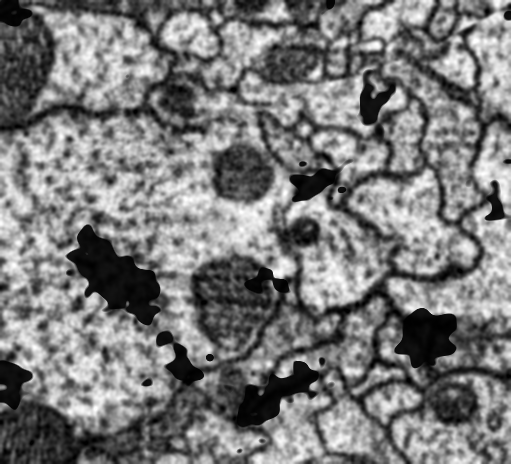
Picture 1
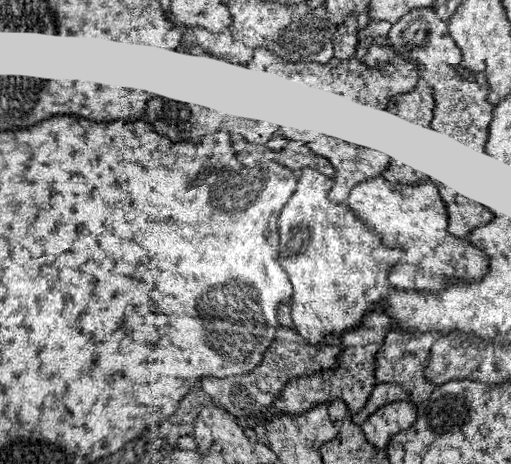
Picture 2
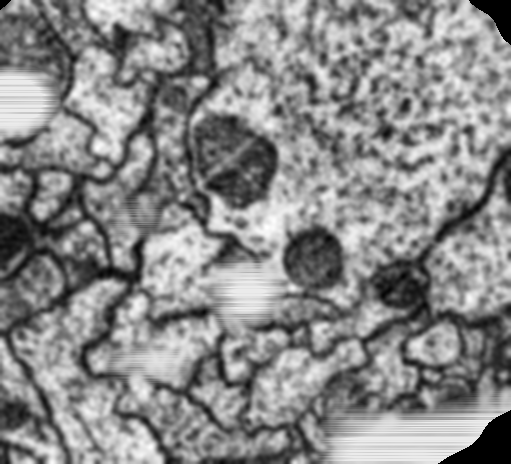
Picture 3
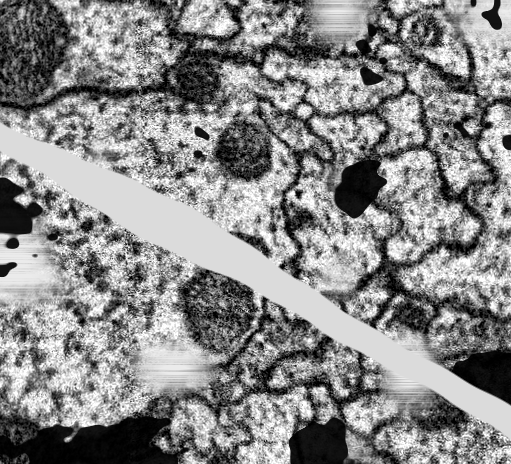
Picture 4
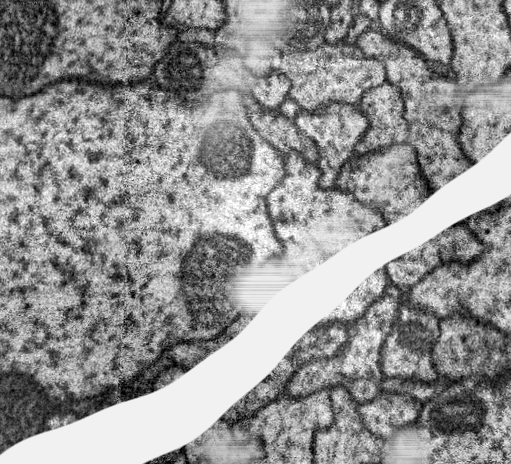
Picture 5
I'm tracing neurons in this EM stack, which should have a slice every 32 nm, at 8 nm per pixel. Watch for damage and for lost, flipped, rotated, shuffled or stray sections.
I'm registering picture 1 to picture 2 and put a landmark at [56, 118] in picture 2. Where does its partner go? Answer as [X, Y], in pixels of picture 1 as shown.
[55, 109]

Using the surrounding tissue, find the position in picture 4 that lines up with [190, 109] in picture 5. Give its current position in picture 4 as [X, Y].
[208, 109]

